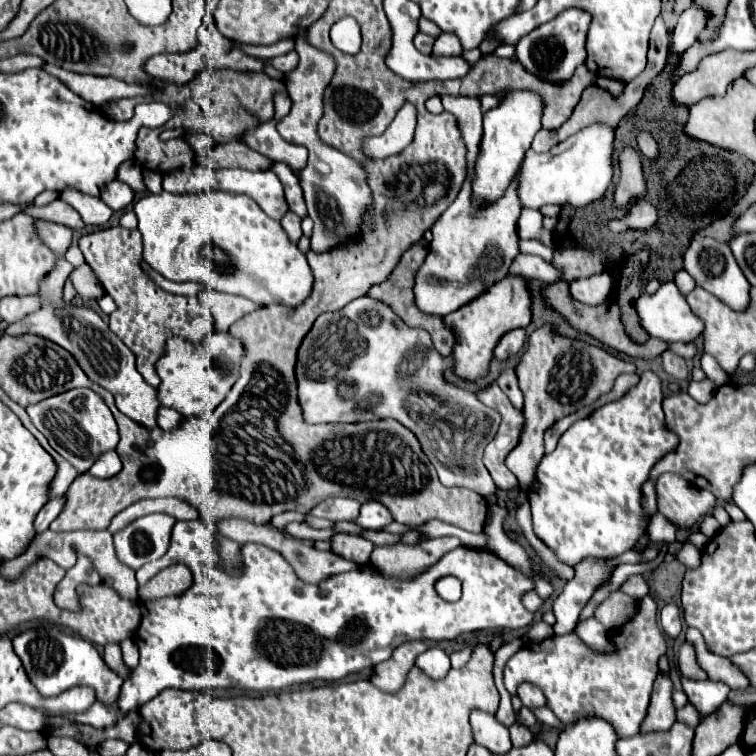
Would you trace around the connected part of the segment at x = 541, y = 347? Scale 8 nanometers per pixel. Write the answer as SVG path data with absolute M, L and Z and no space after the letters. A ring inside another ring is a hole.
M550 323L538 327L530 337L526 351L516 365L520 389L524 393L524 415L528 419L520 436L520 443L508 454L506 466L518 479L519 487L527 490L532 485L536 469L545 454L544 433L558 419L578 411L584 405L594 403L600 395L612 389L612 383L622 373L634 373L636 367L630 361L618 359L602 347L562 337Z

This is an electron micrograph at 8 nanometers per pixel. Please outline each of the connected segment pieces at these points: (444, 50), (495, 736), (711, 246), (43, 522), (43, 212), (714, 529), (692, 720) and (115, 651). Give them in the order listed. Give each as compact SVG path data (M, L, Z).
M442 33L434 43L434 55L460 55L462 43L456 35Z
M472 709L470 711L470 725L474 731L476 743L488 747L494 753L506 753L512 749L508 729L504 725L500 725L494 715Z
M696 233L692 237L692 243L684 255L684 269L696 279L696 283L700 287L704 287L706 291L710 291L712 295L716 295L722 303L726 303L728 307L732 307L734 311L746 311L750 305L750 283L744 277L742 269L738 267L730 245L726 243L716 243L714 239L704 239L700 233Z
M60 497L60 499L48 501L48 503L38 511L38 515L36 515L36 519L34 519L34 529L36 529L36 533L42 533L42 531L48 529L48 525L56 519L58 511L62 511L62 505L64 505L64 501L62 501L62 497Z
M56 199L44 207L28 207L24 213L32 215L36 219L48 219L54 223L64 223L66 227L72 227L72 229L84 227L80 213L74 207L70 207L68 203L64 203L62 199Z
M706 515L704 517L704 521L700 523L700 531L710 539L710 537L714 537L716 533L718 533L718 529L720 529L720 525L716 523L716 519L712 517L712 515Z
M686 703L686 707L682 707L678 713L678 721L682 721L682 723L688 723L690 727L696 727L698 723L700 723L700 713L696 711L696 707L692 707L692 703Z
M110 643L110 645L106 645L104 647L104 661L110 669L114 669L116 673L120 673L124 679L128 679L130 677L130 669L124 665L124 661L122 661L122 651L120 651L120 645L114 645L114 643Z

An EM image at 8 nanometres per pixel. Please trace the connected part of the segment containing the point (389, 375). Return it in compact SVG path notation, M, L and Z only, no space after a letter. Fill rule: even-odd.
M354 299L336 313L320 315L304 337L296 363L298 399L308 423L360 423L384 417L398 419L416 433L444 485L468 487L482 497L488 497L494 493L494 481L482 463L482 455L496 435L501 415L482 405L474 393L448 383L444 379L446 369L448 361L432 347L428 331L406 327L406 323L378 299Z

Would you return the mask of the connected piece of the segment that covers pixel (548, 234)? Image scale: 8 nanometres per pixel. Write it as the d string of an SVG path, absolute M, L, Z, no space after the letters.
M524 209L520 219L518 219L518 235L522 239L534 239L540 241L546 247L554 249L554 239L552 239L552 231L544 229L542 225L542 213L538 209Z

